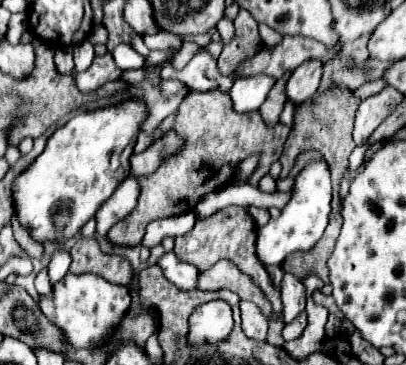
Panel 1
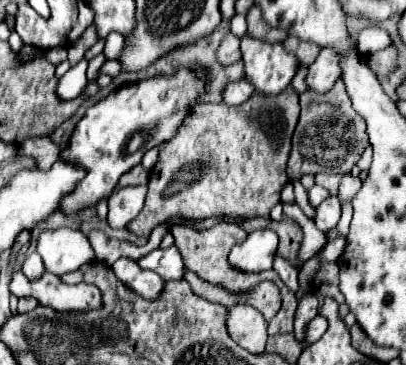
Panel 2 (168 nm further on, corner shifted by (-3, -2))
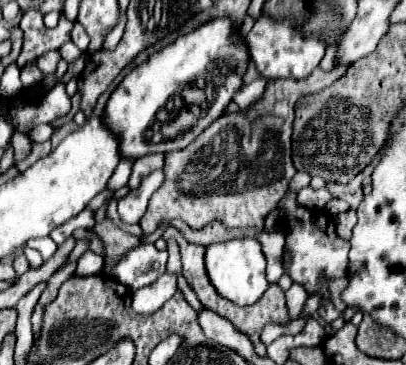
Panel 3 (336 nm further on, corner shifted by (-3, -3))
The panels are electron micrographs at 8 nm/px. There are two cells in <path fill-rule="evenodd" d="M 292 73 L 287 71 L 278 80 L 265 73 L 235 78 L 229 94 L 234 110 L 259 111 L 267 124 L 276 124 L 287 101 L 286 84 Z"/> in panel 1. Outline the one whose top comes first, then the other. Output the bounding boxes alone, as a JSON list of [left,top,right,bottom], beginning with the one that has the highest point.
[[259,71,293,125],[230,73,275,113]]

